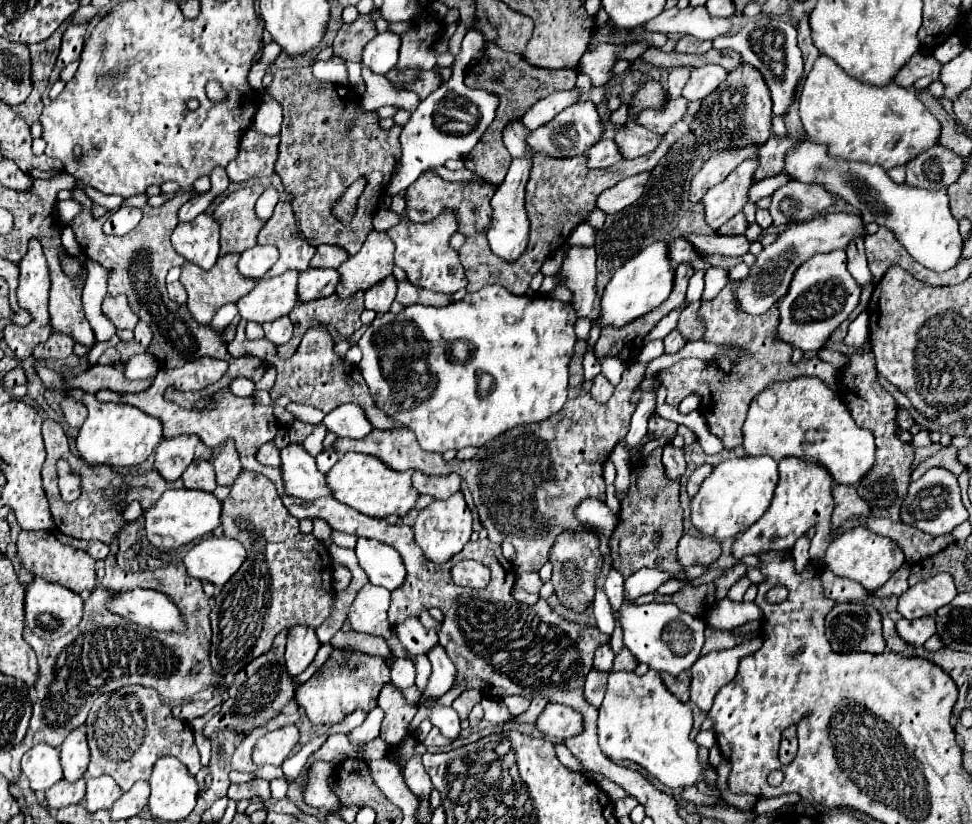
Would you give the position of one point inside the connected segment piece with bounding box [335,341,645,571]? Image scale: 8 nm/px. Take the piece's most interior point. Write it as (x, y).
(524, 482)

